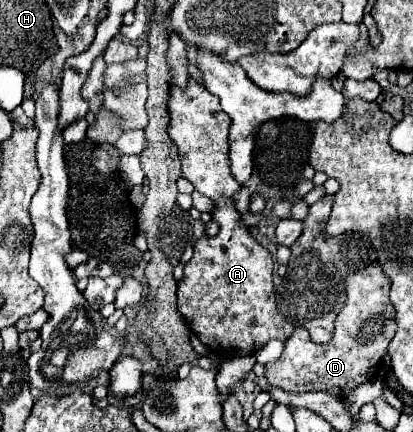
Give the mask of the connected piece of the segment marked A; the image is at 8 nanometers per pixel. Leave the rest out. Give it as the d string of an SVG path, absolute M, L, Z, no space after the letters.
M188 79L186 91L172 87L168 111L168 135L178 145L182 177L186 177L198 193L212 199L214 211L210 217L220 227L218 235L208 237L204 233L196 241L194 257L186 263L184 277L178 281L176 307L190 331L196 333L198 339L220 359L252 355L270 339L288 339L288 335L294 331L294 325L276 313L272 255L254 241L248 227L242 223L240 211L234 205L234 195L242 189L242 185L230 171L230 119L222 111L216 95L200 87L194 79Z

